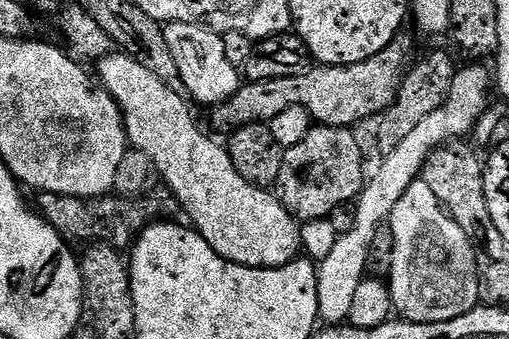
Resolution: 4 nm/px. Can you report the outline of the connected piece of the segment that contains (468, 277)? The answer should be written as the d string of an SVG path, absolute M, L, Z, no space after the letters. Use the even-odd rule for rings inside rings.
M416 180L400 196L400 204L390 214L388 225L394 237L394 251L388 263L390 298L394 302L394 314L408 322L447 322L472 312L480 304L482 284L478 281L478 256L466 230L452 220L452 216L440 204L436 192L428 184Z

